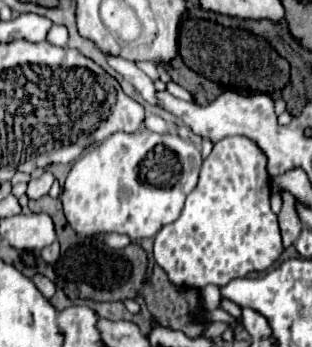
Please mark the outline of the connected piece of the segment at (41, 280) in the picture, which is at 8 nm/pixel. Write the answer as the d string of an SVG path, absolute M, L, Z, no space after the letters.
M36 274L36 276L32 278L32 282L36 284L36 288L38 288L46 298L52 298L52 296L54 296L56 286L54 286L54 282L52 282L52 280L48 280L44 274Z

